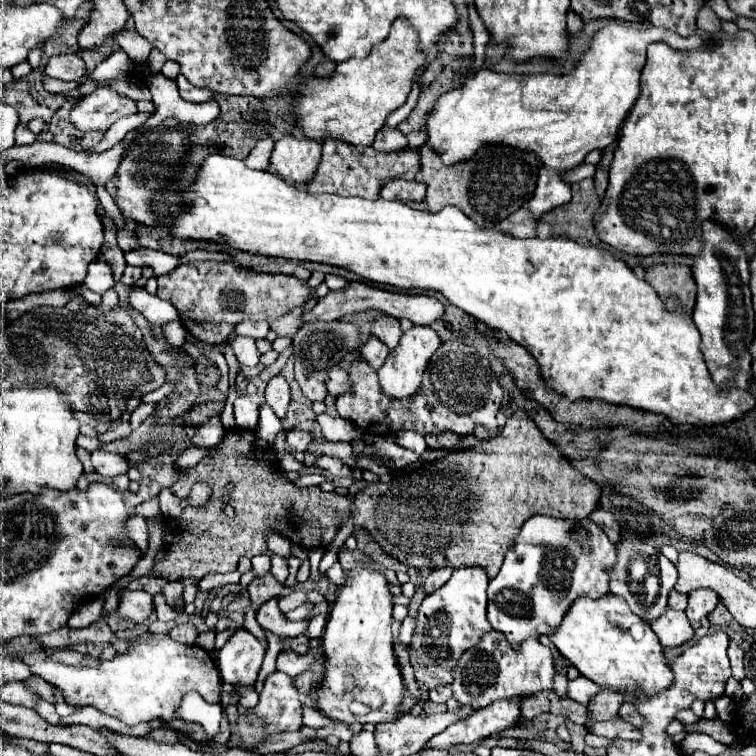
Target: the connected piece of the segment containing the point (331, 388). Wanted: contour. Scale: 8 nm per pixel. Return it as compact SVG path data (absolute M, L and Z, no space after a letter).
M333 367L333 369L327 373L327 377L325 377L325 385L327 385L327 391L337 397L337 395L345 393L345 391L351 387L351 379L349 379L349 375L347 375L345 369Z

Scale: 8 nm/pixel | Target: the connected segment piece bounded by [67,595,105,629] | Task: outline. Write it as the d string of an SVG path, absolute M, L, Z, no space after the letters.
M105 595L95 597L95 599L92 599L89 603L81 605L81 607L71 615L71 619L69 619L67 625L69 625L71 629L89 627L93 621L97 621L97 619L102 616L103 605L105 605Z

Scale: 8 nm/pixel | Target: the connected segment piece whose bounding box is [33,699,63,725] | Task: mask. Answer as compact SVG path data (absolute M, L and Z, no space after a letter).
M37 699L37 701L35 701L33 711L35 711L39 717L43 717L49 725L63 725L63 723L61 723L61 717L59 717L59 715L57 715L57 711L55 711L55 705L53 705L53 703L49 703L49 701Z

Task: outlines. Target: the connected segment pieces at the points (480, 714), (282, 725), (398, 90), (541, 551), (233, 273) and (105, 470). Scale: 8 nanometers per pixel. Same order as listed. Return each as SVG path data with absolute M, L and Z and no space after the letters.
M501 699L491 705L477 709L465 721L453 723L449 729L429 741L429 749L445 749L459 743L479 743L485 737L497 735L501 729L511 727L521 717L521 699Z
M273 673L265 679L255 713L269 721L269 729L297 731L301 727L301 691L285 673Z
M397 19L391 25L389 37L375 45L365 59L337 63L329 79L313 79L299 87L297 125L303 127L307 137L335 137L363 151L373 143L375 133L385 125L389 113L405 103L415 71L423 63L425 55L417 45L417 33L413 33L413 27L405 19Z
M533 515L527 519L515 539L515 545L507 551L505 561L497 577L489 581L489 607L487 607L487 619L493 625L493 629L505 633L513 645L523 643L527 637L539 637L549 635L565 615L565 609L581 597L601 597L609 591L609 575L607 569L615 563L615 547L605 537L605 531L601 531L589 517L585 519L553 519L547 515Z
M195 261L189 265L179 265L167 275L157 277L157 285L157 297L175 305L185 329L191 331L199 341L211 345L225 343L235 325L243 319L271 323L311 297L307 283L301 283L295 277L251 273L235 263L219 261Z
M93 451L91 461L93 461L95 469L107 477L129 473L129 469L133 467L127 457L123 457L119 453L107 453L107 451Z

